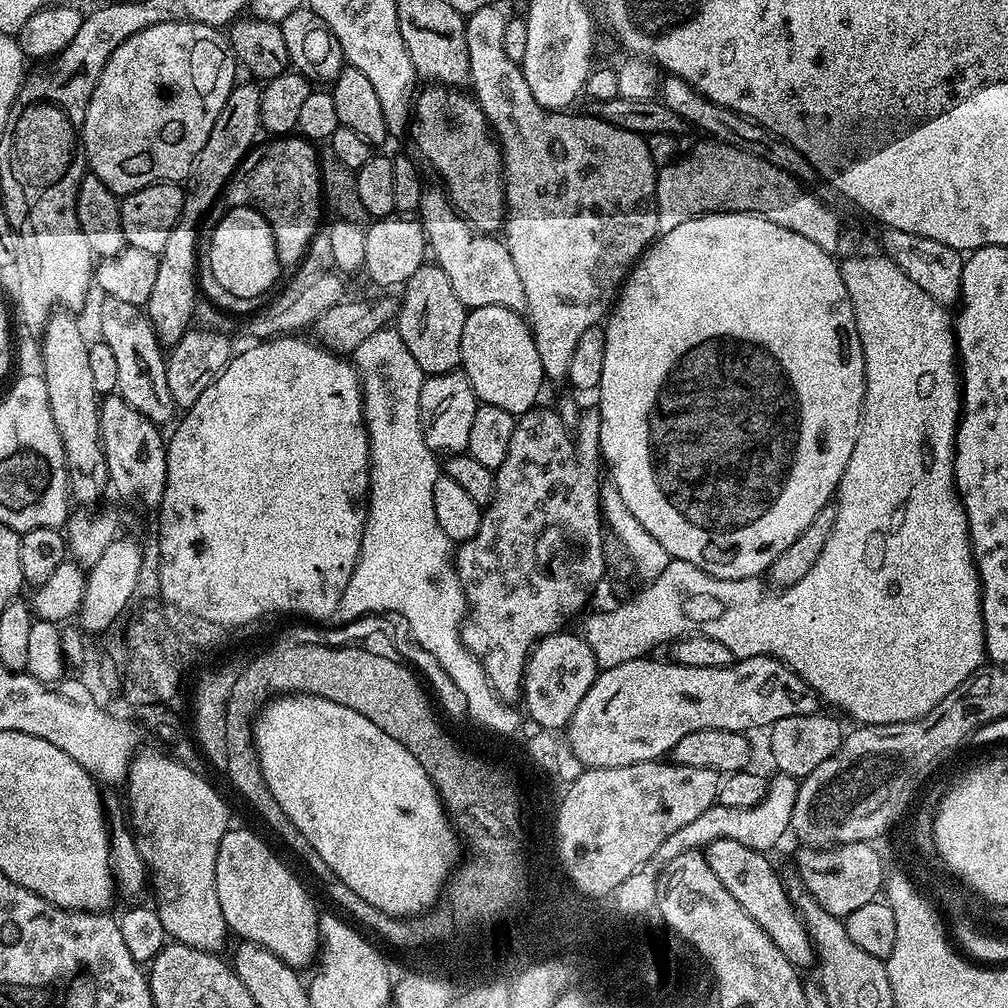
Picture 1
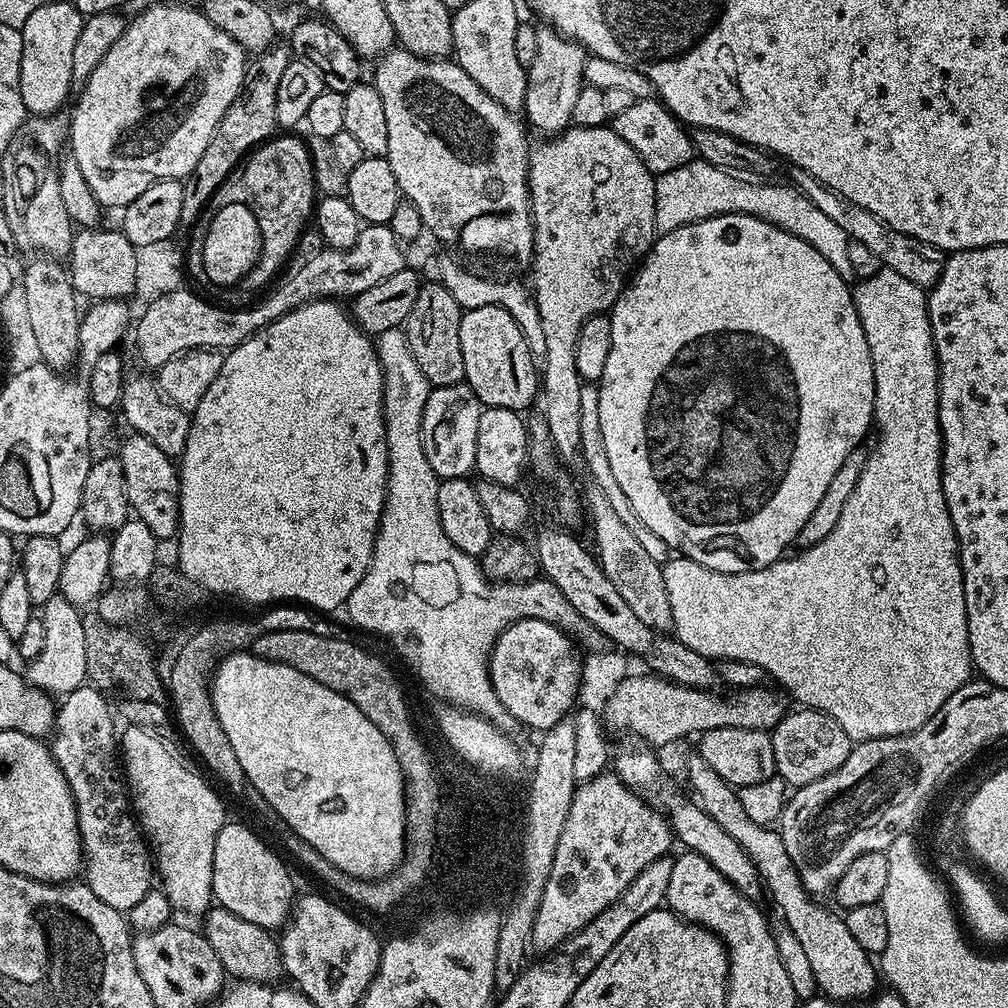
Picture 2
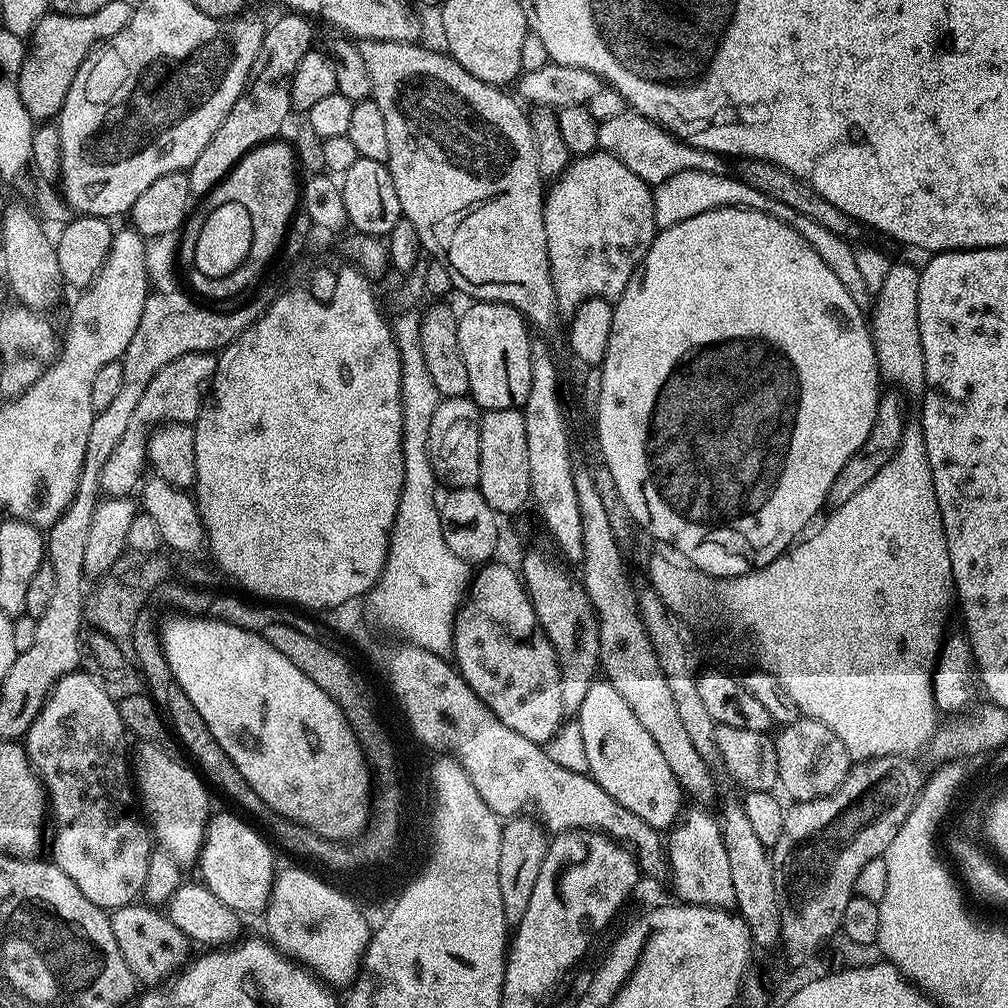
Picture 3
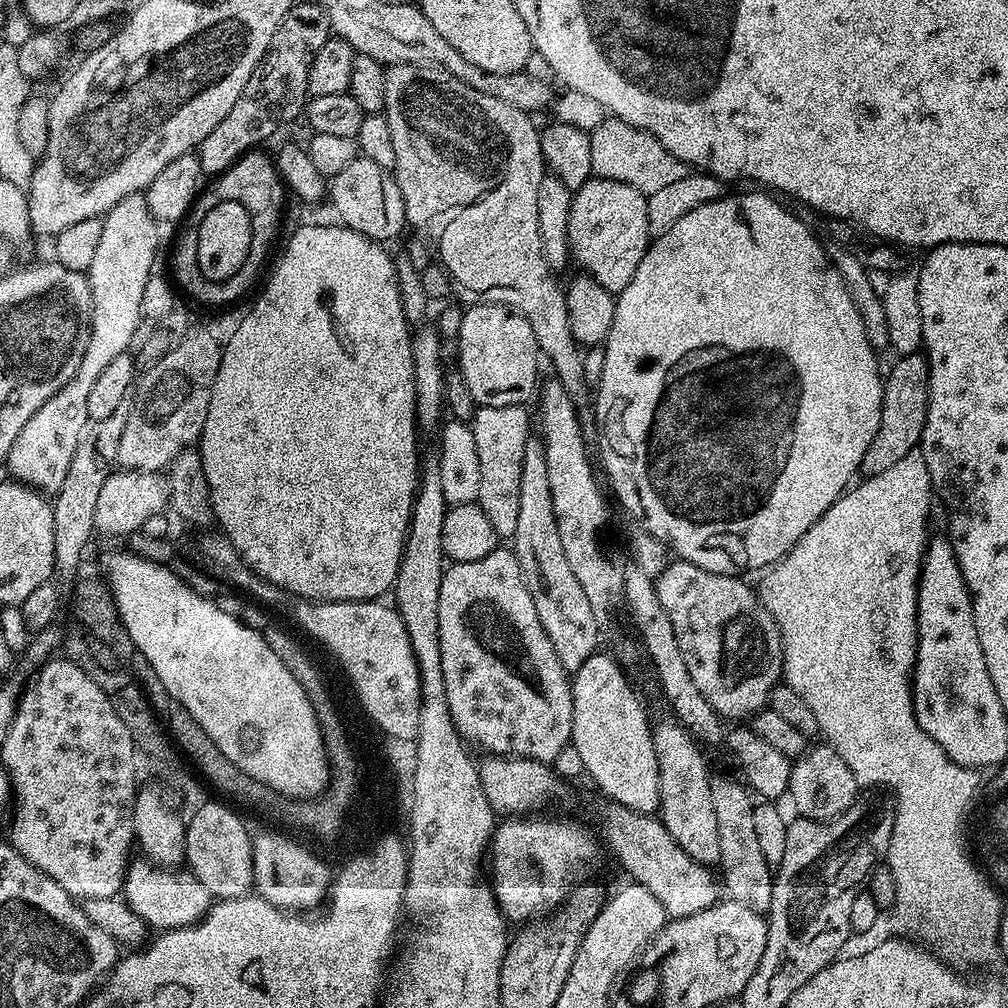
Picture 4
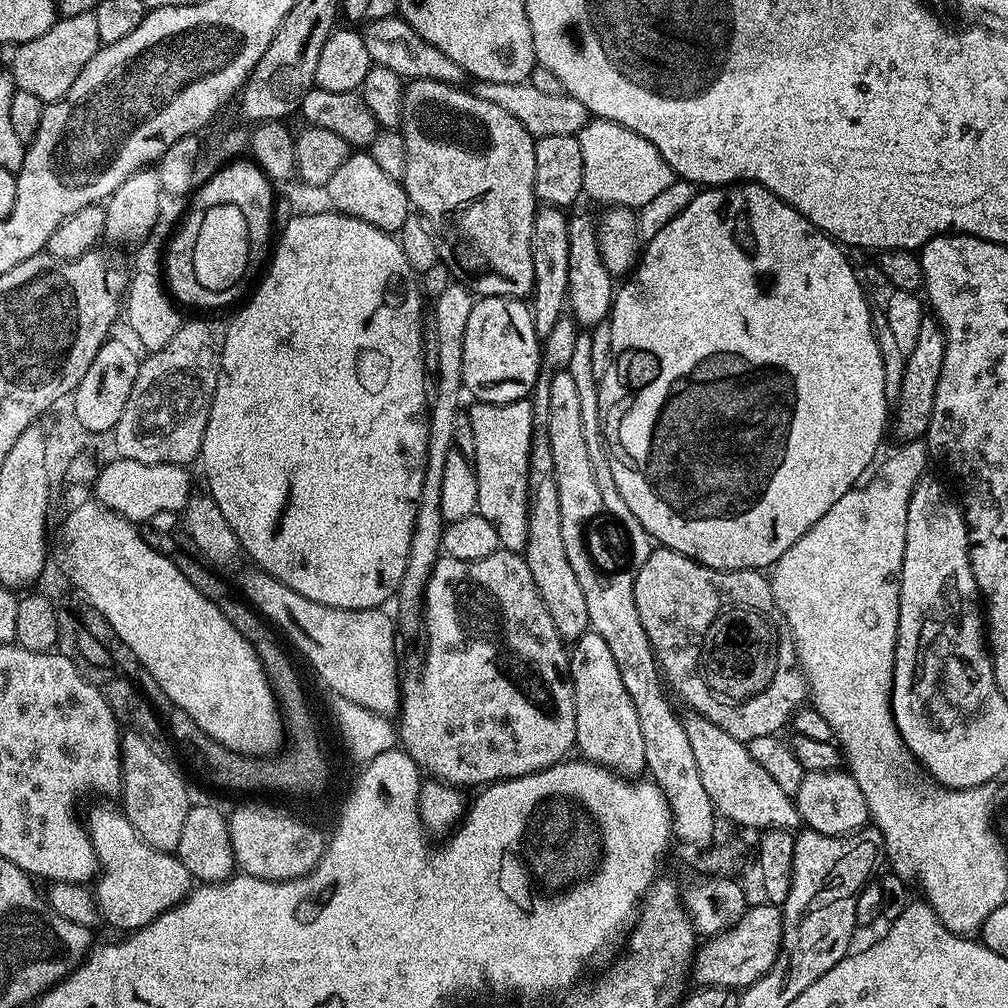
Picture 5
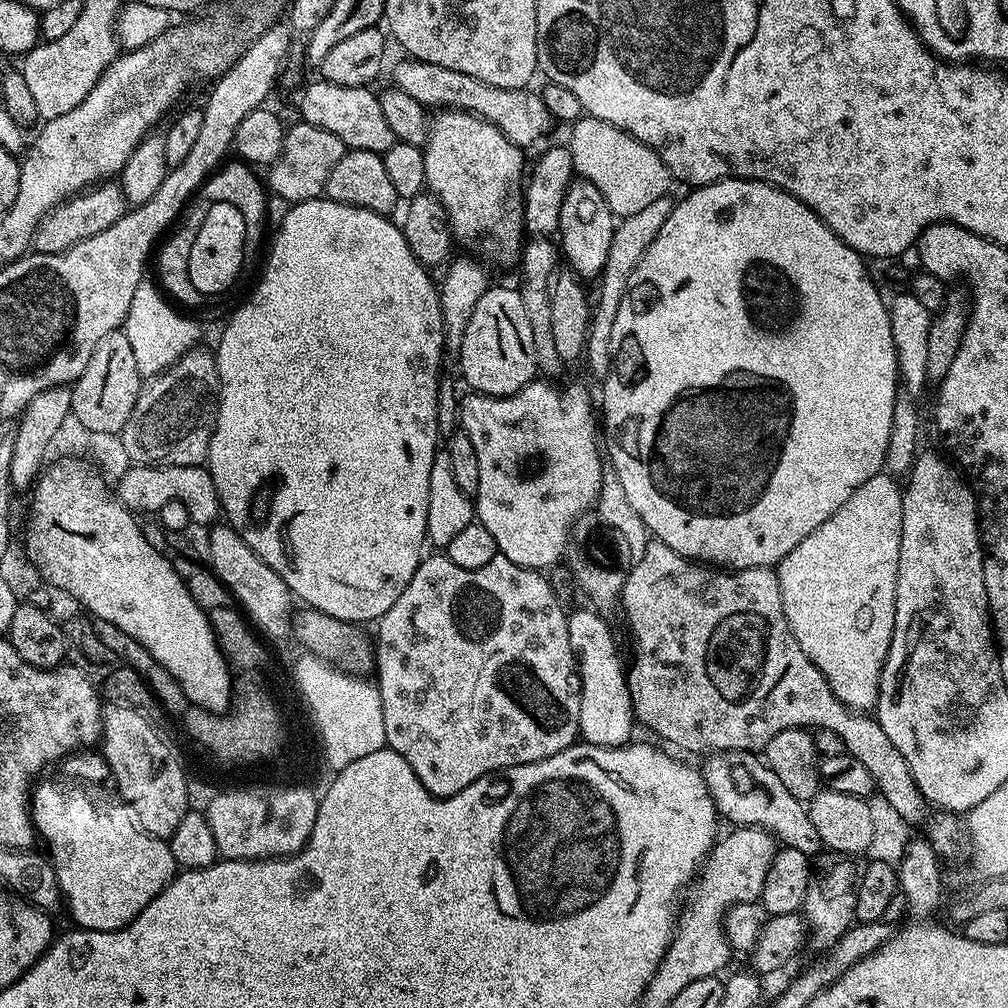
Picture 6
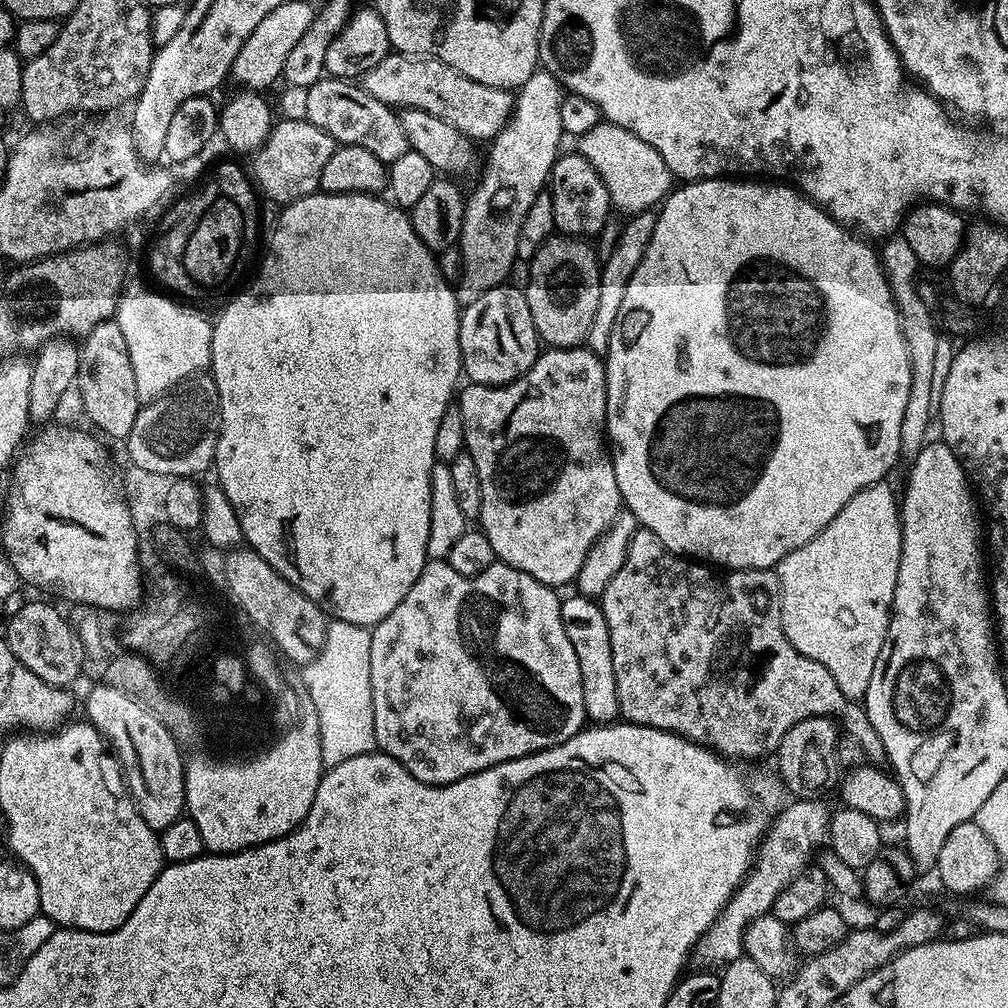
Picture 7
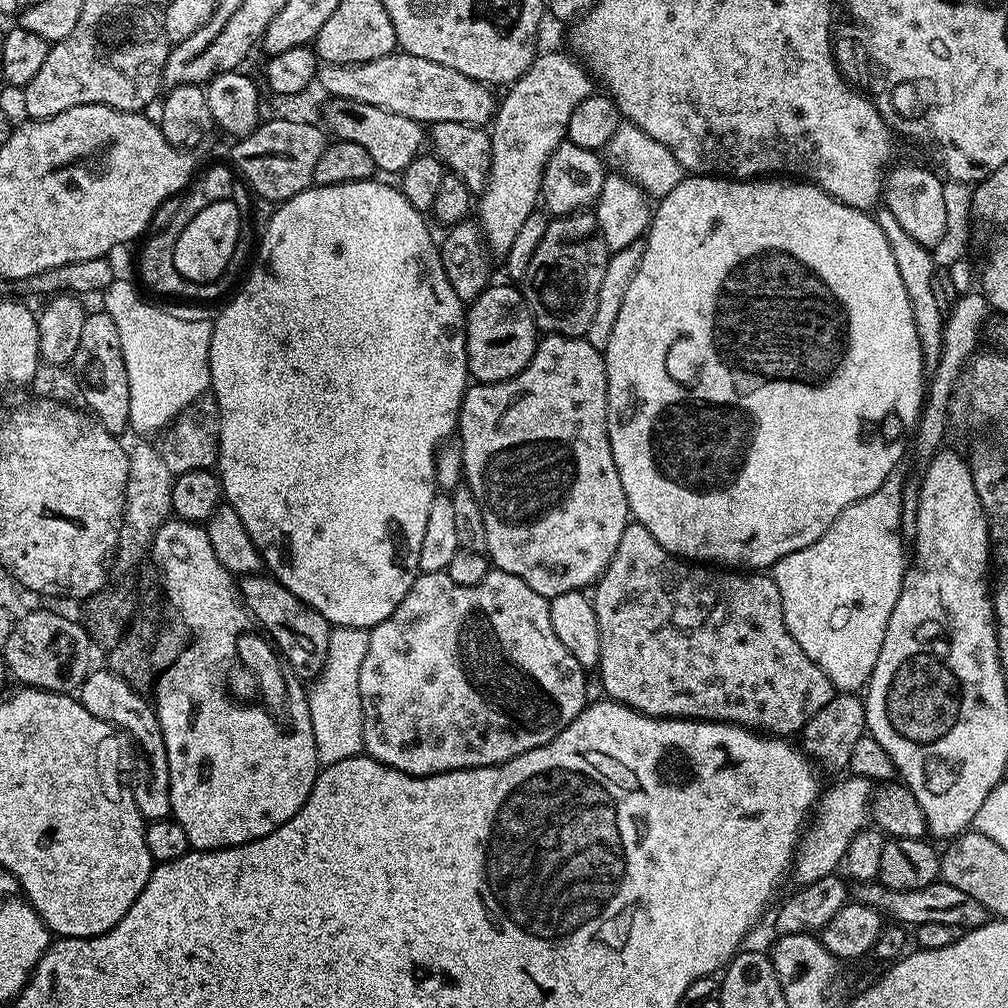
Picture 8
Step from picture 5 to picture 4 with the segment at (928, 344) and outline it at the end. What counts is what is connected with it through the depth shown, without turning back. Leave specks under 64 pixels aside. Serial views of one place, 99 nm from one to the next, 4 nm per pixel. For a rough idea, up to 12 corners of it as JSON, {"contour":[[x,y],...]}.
{"contour":[[901,355],[882,380],[878,430],[859,475],[917,451],[928,409],[928,357]]}

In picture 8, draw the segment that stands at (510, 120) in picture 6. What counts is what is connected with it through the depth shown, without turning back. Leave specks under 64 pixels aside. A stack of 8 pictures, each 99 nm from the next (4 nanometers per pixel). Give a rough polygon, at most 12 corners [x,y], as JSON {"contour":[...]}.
{"contour":[[403,50],[321,63],[329,97],[491,125],[489,85]]}

